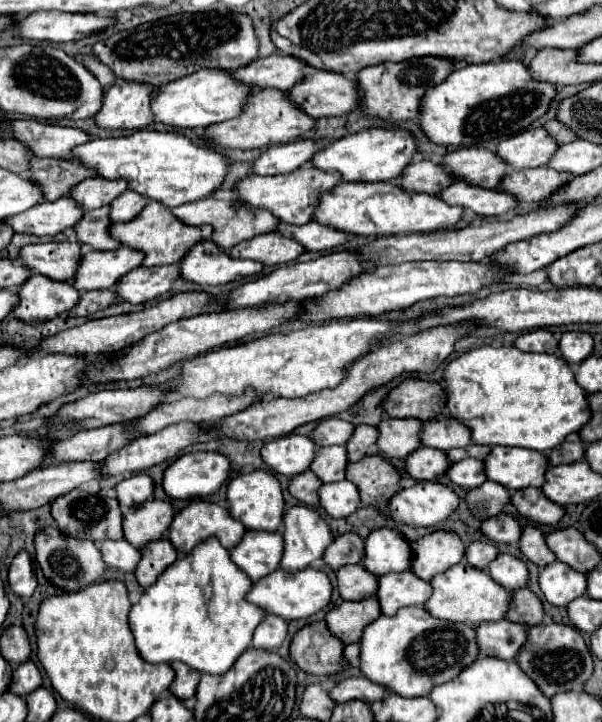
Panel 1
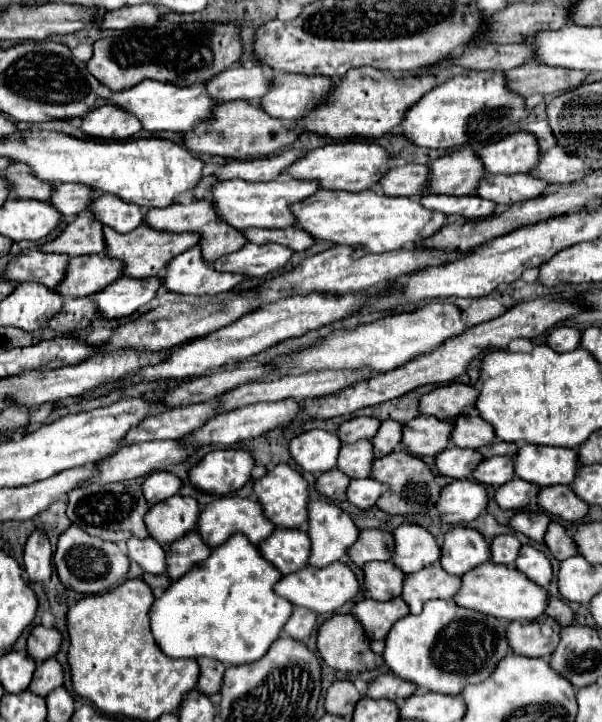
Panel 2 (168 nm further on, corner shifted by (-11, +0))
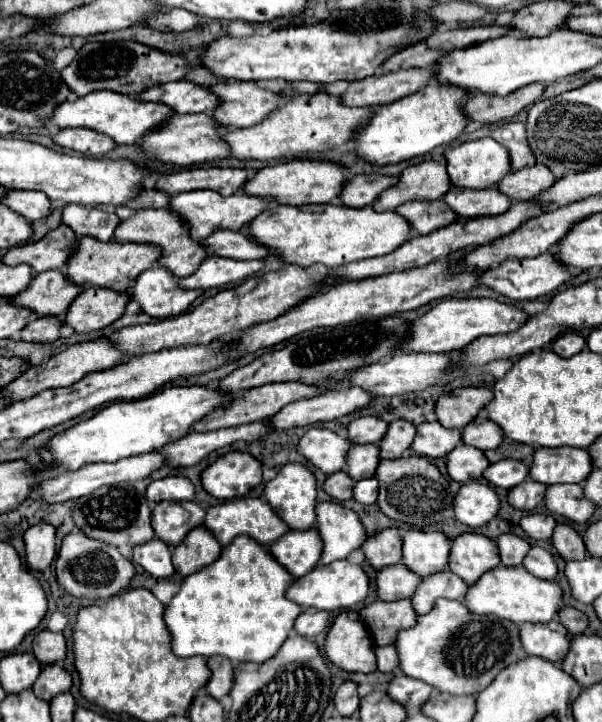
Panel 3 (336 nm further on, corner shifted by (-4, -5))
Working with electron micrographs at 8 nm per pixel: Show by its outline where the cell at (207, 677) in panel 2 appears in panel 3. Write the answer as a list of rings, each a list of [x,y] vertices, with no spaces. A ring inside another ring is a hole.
[[[211,656],[207,660],[207,666],[211,670],[211,678],[205,684],[205,690],[209,692],[209,696],[219,700],[225,694],[229,694],[229,690],[231,690],[231,682],[233,682],[231,660],[227,660],[223,656]]]

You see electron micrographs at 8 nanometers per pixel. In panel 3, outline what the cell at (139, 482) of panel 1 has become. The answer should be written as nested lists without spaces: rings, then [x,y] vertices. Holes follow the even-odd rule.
[[[167,476],[161,480],[155,480],[147,486],[145,498],[149,502],[163,502],[163,500],[193,500],[195,488],[193,484],[183,476]]]

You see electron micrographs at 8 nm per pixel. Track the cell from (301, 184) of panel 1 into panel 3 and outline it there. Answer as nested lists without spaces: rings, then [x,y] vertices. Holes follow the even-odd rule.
[[[193,190],[193,192],[181,192],[175,194],[171,200],[171,210],[177,212],[191,228],[191,236],[195,240],[205,240],[205,236],[211,236],[217,230],[229,228],[229,230],[243,230],[255,216],[259,216],[269,204],[275,202],[273,198],[265,196],[249,196],[245,192],[237,192],[233,196],[221,196],[213,190]]]

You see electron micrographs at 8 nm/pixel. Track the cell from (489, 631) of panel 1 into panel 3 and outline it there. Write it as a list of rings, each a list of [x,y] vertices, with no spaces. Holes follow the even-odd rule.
[[[559,620],[547,624],[521,624],[519,636],[527,656],[539,656],[549,662],[561,662],[569,648],[567,630]]]

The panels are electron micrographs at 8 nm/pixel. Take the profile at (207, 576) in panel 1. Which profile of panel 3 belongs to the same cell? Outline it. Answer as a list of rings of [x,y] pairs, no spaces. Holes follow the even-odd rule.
[[[237,536],[229,546],[221,550],[221,556],[207,568],[187,576],[179,592],[165,606],[163,620],[171,634],[171,650],[177,658],[189,656],[227,656],[233,662],[257,662],[269,660],[289,636],[295,618],[301,614],[301,606],[285,598],[285,590],[291,586],[293,576],[269,554],[267,546],[257,544],[249,536]]]

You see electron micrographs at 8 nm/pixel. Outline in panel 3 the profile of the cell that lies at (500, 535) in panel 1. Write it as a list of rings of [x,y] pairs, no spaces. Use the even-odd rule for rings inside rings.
[[[527,514],[519,520],[519,526],[523,528],[523,532],[533,538],[533,540],[549,540],[553,534],[557,520],[549,514]]]

